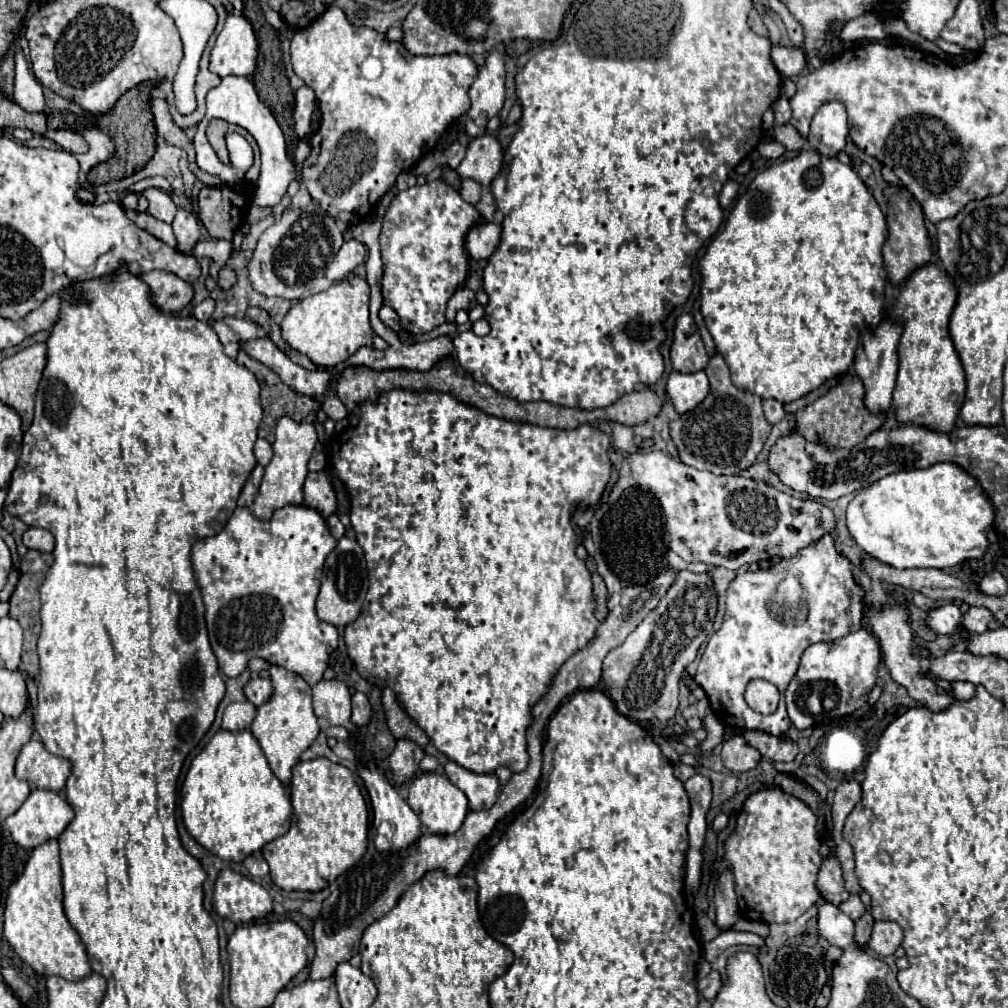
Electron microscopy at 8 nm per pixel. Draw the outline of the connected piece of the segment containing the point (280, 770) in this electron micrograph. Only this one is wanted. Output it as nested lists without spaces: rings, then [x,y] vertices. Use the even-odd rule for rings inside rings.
[[[277,665],[269,669],[269,677],[273,681],[273,695],[269,697],[267,703],[257,707],[251,733],[257,737],[273,773],[287,787],[287,783],[291,781],[291,769],[297,765],[301,753],[307,747],[311,747],[311,743],[317,739],[319,725],[313,713],[309,683],[305,683],[299,675],[293,675],[291,671],[285,671],[283,667]]]

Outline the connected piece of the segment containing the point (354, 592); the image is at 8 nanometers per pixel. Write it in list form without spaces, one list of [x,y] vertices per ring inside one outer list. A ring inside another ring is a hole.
[[[339,539],[337,547],[327,555],[325,567],[323,567],[323,579],[321,579],[321,591],[317,597],[317,615],[319,619],[341,627],[357,619],[361,613],[365,595],[367,595],[369,579],[367,579],[367,569],[365,569],[365,559],[363,559],[363,549],[355,539]]]

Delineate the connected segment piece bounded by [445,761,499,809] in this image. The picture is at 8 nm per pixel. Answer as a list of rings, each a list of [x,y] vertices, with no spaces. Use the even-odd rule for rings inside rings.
[[[447,761],[445,773],[467,795],[469,809],[493,807],[497,801],[499,779],[495,773],[473,773],[453,761]]]

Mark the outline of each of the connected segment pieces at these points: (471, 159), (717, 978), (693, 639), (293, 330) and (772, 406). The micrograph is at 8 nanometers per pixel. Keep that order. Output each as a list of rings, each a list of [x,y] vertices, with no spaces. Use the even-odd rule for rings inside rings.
[[[485,133],[469,141],[467,155],[457,167],[457,175],[461,179],[473,179],[481,185],[489,185],[497,177],[501,163],[503,153],[499,141],[493,135]]]
[[[711,971],[705,979],[699,979],[699,991],[705,999],[715,999],[715,995],[721,989],[721,975],[717,971]]]
[[[679,571],[673,585],[667,589],[659,605],[639,623],[639,627],[625,639],[623,645],[613,649],[603,661],[603,681],[607,685],[609,697],[621,715],[633,721],[667,721],[675,715],[679,707],[679,681],[689,663],[695,661],[701,643],[713,631],[713,621],[717,613],[717,591],[709,573]]]
[[[351,273],[329,289],[301,299],[283,317],[281,333],[291,349],[307,355],[319,367],[335,367],[355,355],[361,347],[371,347],[375,333],[369,325],[367,281]]]
[[[767,399],[767,401],[763,401],[763,411],[765,411],[765,417],[767,417],[767,421],[769,421],[771,425],[779,423],[779,421],[783,419],[783,415],[785,415],[783,405],[781,405],[779,401],[775,401],[775,399]]]

